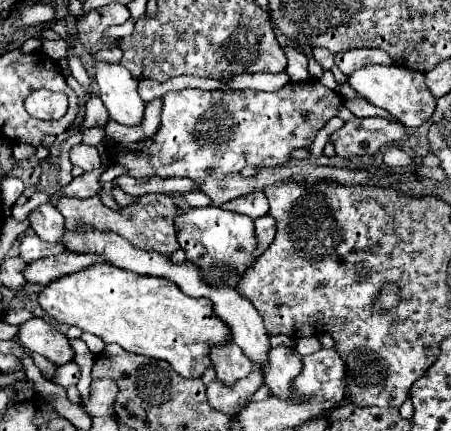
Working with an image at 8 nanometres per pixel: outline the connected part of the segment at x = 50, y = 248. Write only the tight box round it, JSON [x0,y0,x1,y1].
[19,235,65,263]

